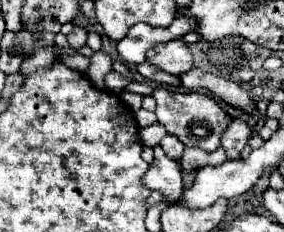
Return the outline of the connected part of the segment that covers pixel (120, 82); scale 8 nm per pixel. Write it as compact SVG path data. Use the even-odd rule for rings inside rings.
M110 70L110 72L106 74L106 86L108 86L108 90L110 91L123 90L130 82L131 80L127 79L126 76L122 76L122 74L114 72L114 70Z

